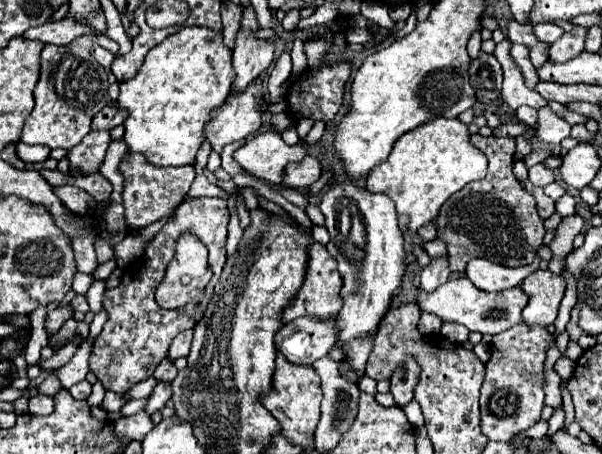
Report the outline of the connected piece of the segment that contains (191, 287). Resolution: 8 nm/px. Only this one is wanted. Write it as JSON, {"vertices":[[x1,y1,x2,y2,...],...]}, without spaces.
{"vertices":[[181,234,175,242,175,258,167,266,166,274,155,292,155,300,161,308,179,308,197,298,197,294,209,284,211,276,213,272,209,270,207,248,203,242,199,242,199,238,193,234]]}

